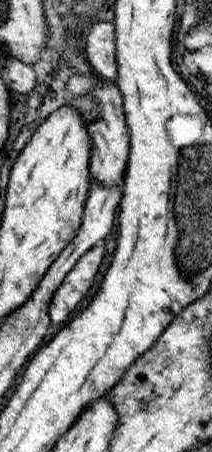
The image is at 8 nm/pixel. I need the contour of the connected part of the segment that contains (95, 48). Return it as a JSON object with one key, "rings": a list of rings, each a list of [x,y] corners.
{"rings":[[[95,19],[86,35],[85,57],[89,65],[103,78],[116,84],[118,71],[113,22]]]}

